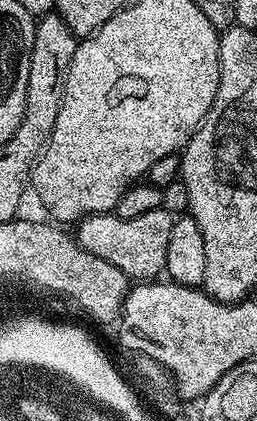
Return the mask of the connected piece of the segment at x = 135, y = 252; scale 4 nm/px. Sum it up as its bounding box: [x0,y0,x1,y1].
[75,208,174,280]

